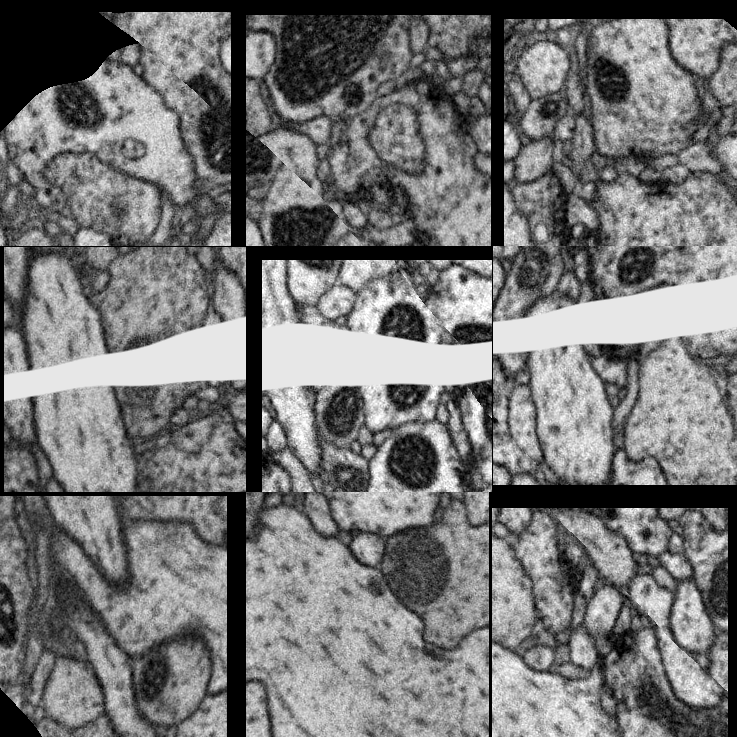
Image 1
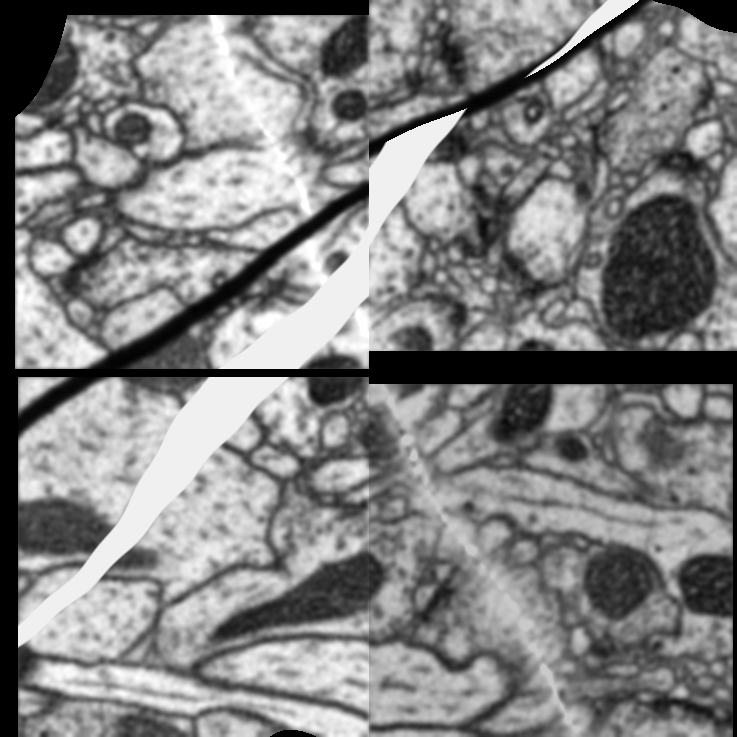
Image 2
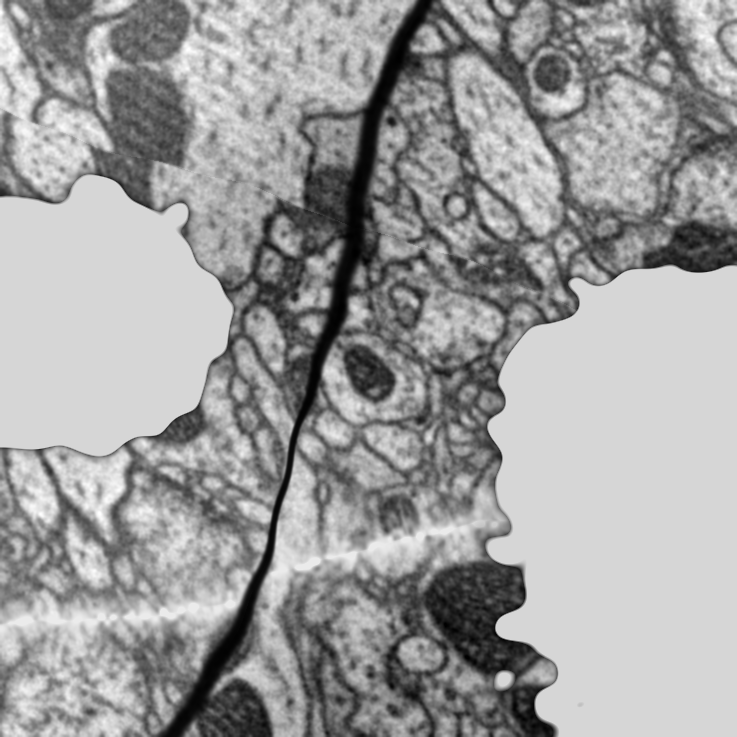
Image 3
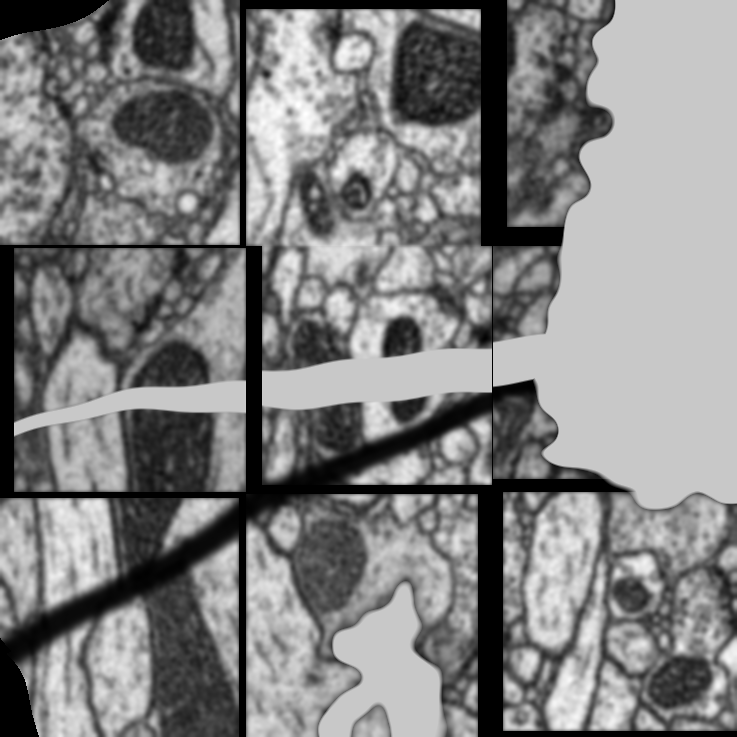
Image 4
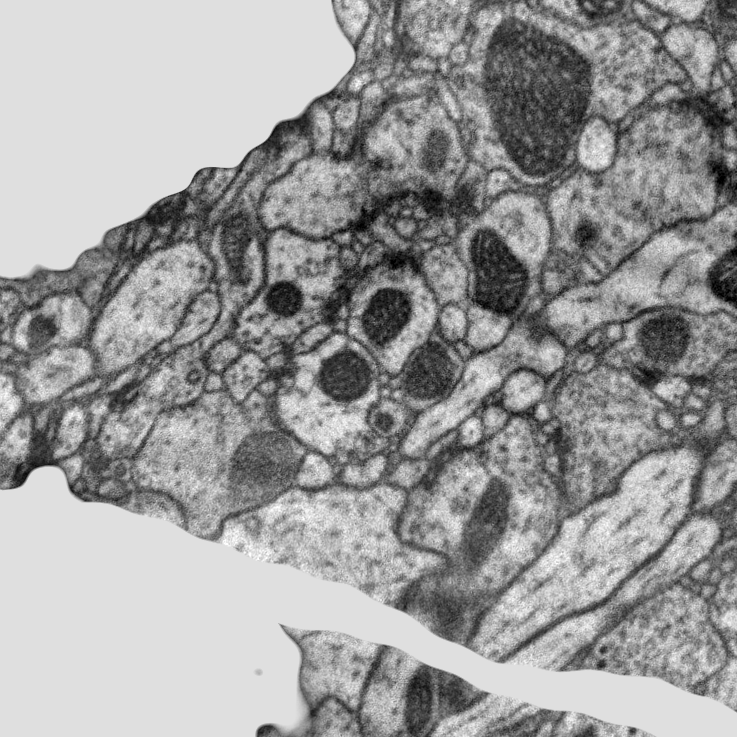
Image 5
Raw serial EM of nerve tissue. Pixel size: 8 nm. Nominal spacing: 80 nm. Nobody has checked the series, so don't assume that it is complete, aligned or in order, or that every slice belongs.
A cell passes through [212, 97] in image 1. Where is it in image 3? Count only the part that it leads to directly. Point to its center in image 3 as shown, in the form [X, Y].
[340, 702]

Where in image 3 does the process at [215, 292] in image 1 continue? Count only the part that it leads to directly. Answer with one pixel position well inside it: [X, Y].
[266, 439]

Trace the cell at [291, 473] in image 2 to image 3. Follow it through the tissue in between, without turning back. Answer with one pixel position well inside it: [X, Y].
[271, 270]

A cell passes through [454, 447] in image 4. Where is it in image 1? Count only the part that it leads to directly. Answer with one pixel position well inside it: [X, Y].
[515, 512]

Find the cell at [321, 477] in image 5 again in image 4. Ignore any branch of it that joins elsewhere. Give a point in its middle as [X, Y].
[285, 525]

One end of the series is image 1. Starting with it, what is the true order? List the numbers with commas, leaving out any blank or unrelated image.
1, 5, 2, 3, 4

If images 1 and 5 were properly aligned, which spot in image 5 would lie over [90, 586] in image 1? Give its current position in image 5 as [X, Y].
[527, 642]

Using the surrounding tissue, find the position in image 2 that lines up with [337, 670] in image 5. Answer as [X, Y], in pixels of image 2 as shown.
[177, 564]

